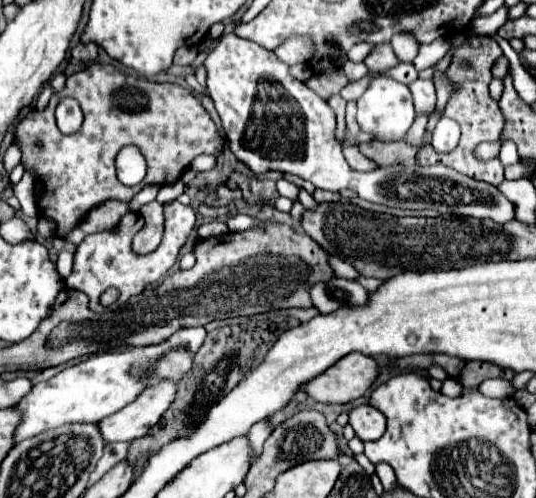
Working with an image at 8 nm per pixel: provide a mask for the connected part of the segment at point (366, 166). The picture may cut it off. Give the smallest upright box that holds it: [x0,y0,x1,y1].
[343,146,377,172]

